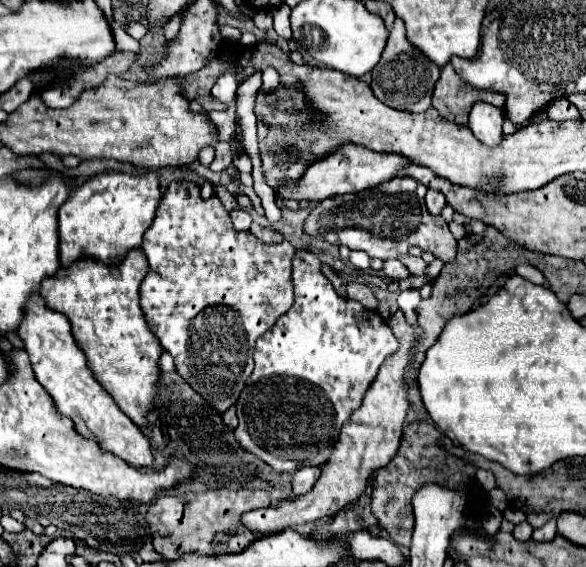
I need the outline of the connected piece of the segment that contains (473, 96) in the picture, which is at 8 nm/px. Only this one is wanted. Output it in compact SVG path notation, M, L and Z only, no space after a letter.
M445 64L441 70L441 76L435 84L433 92L433 106L451 122L467 124L467 114L471 110L471 104L475 102L489 102L497 108L503 108L505 96L491 90L477 90L471 88L465 80L457 76L457 72L451 68L451 64Z

